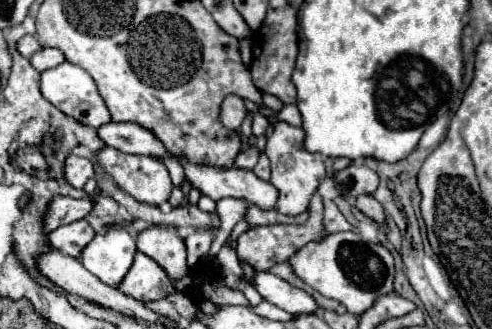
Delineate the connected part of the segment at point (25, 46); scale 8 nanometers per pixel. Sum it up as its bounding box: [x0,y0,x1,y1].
[16,36,42,58]

